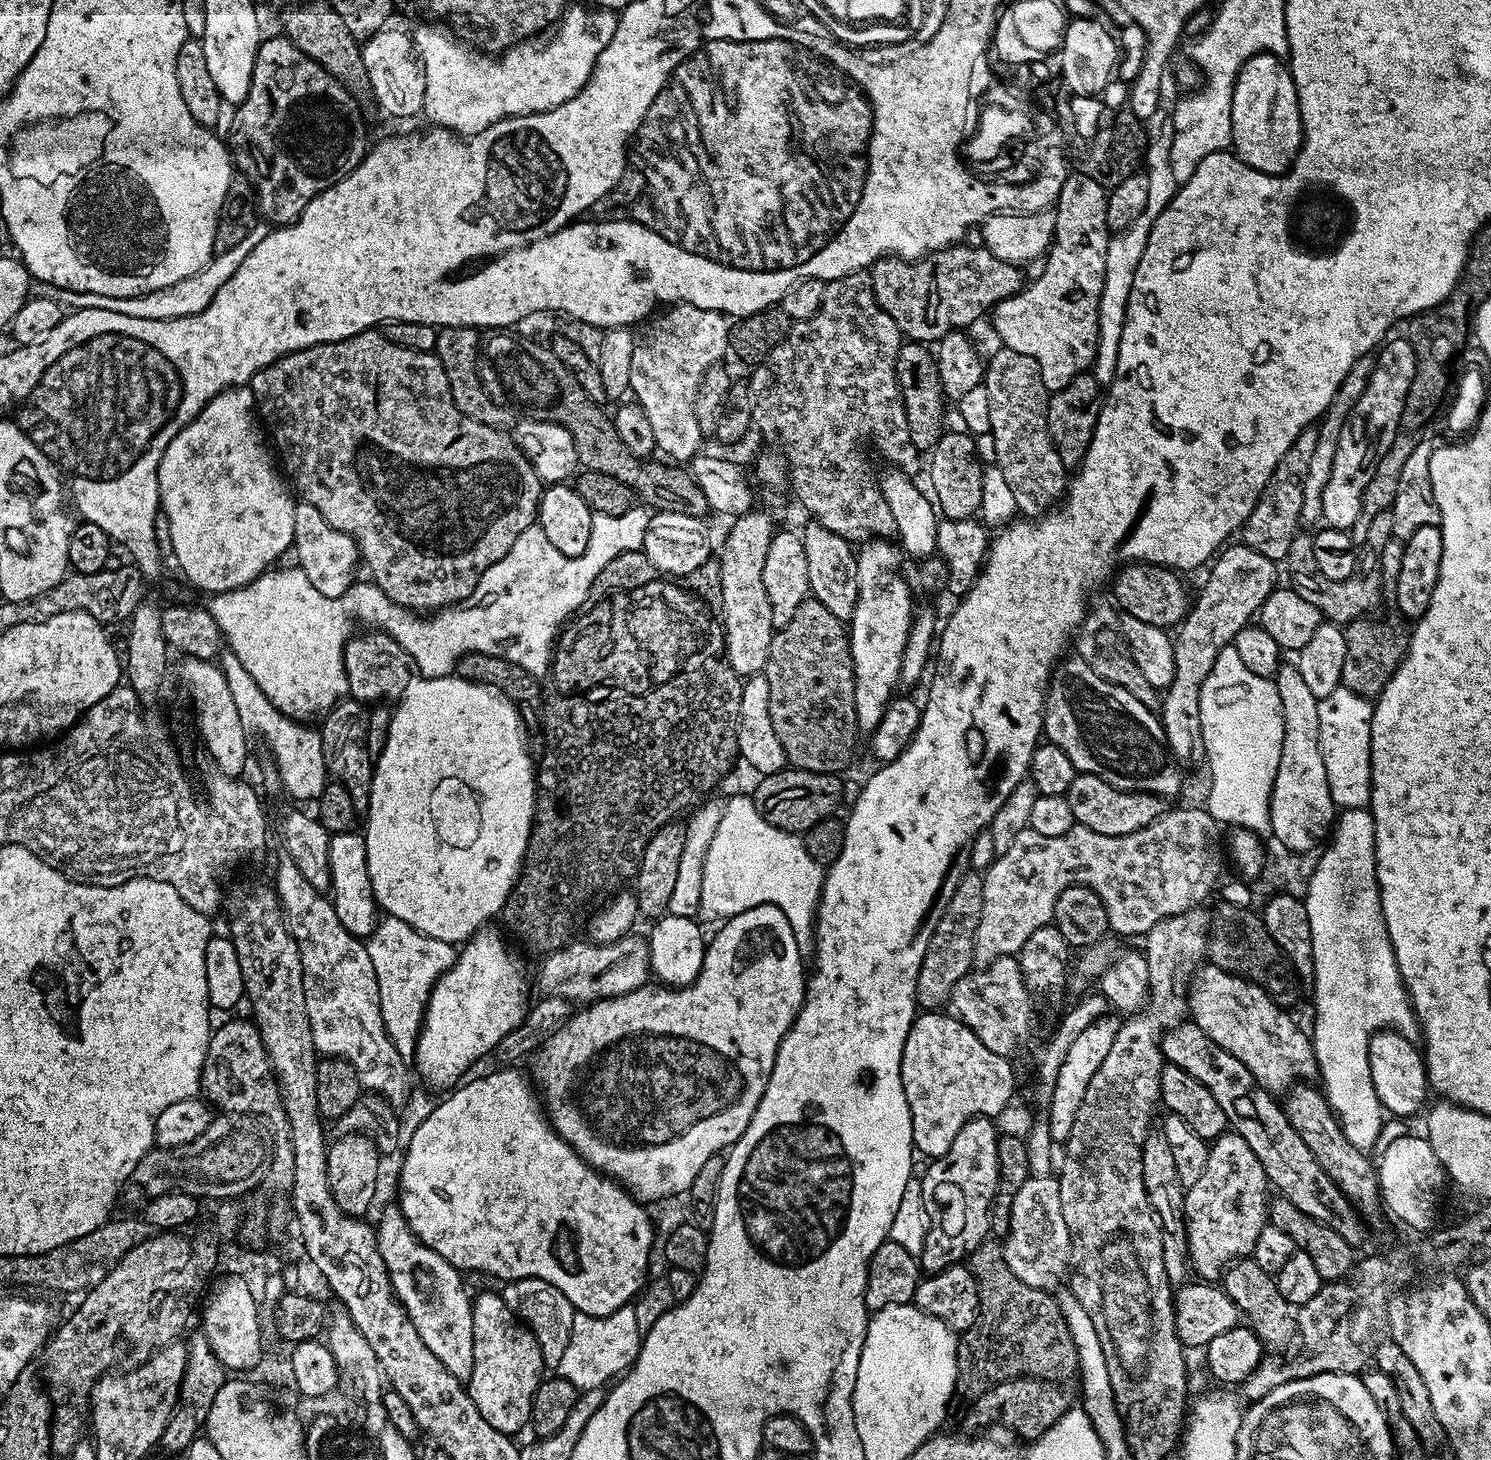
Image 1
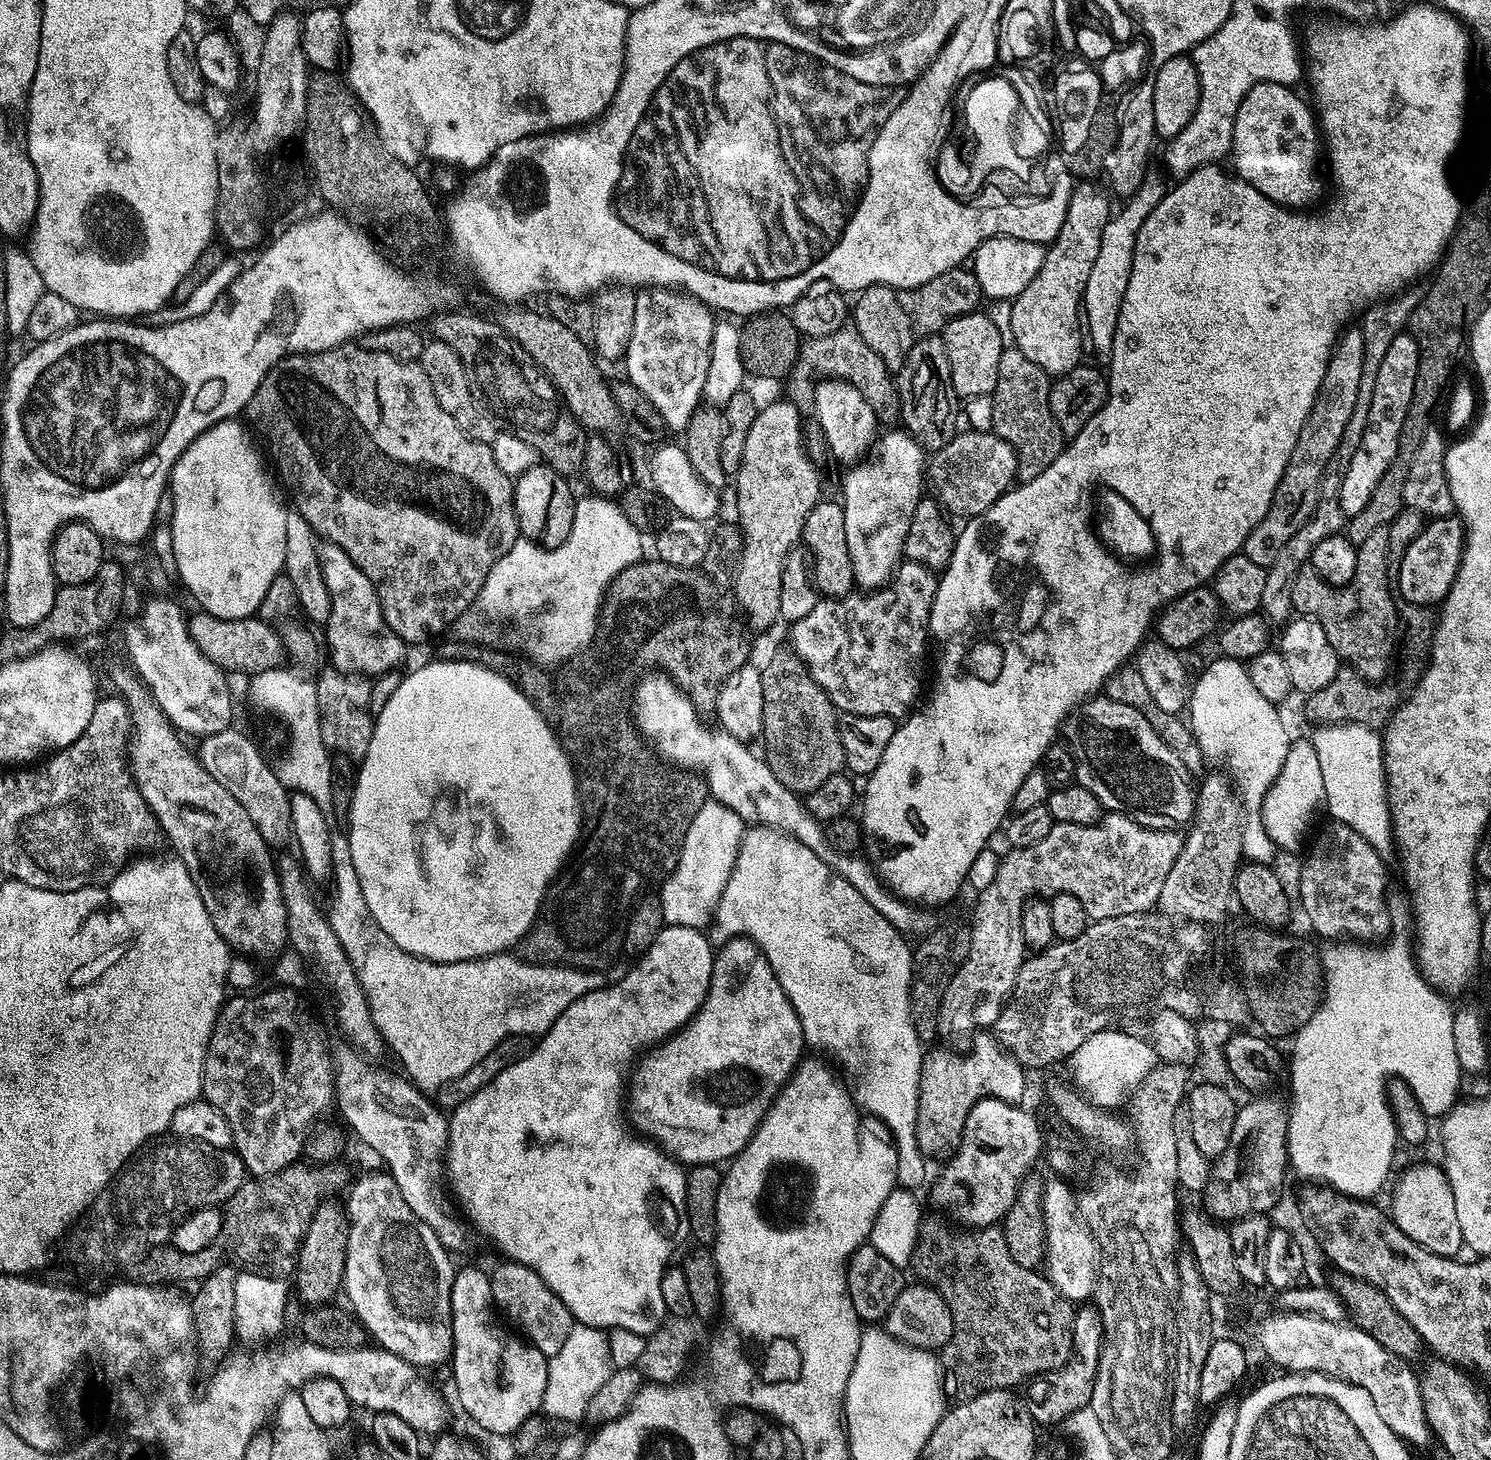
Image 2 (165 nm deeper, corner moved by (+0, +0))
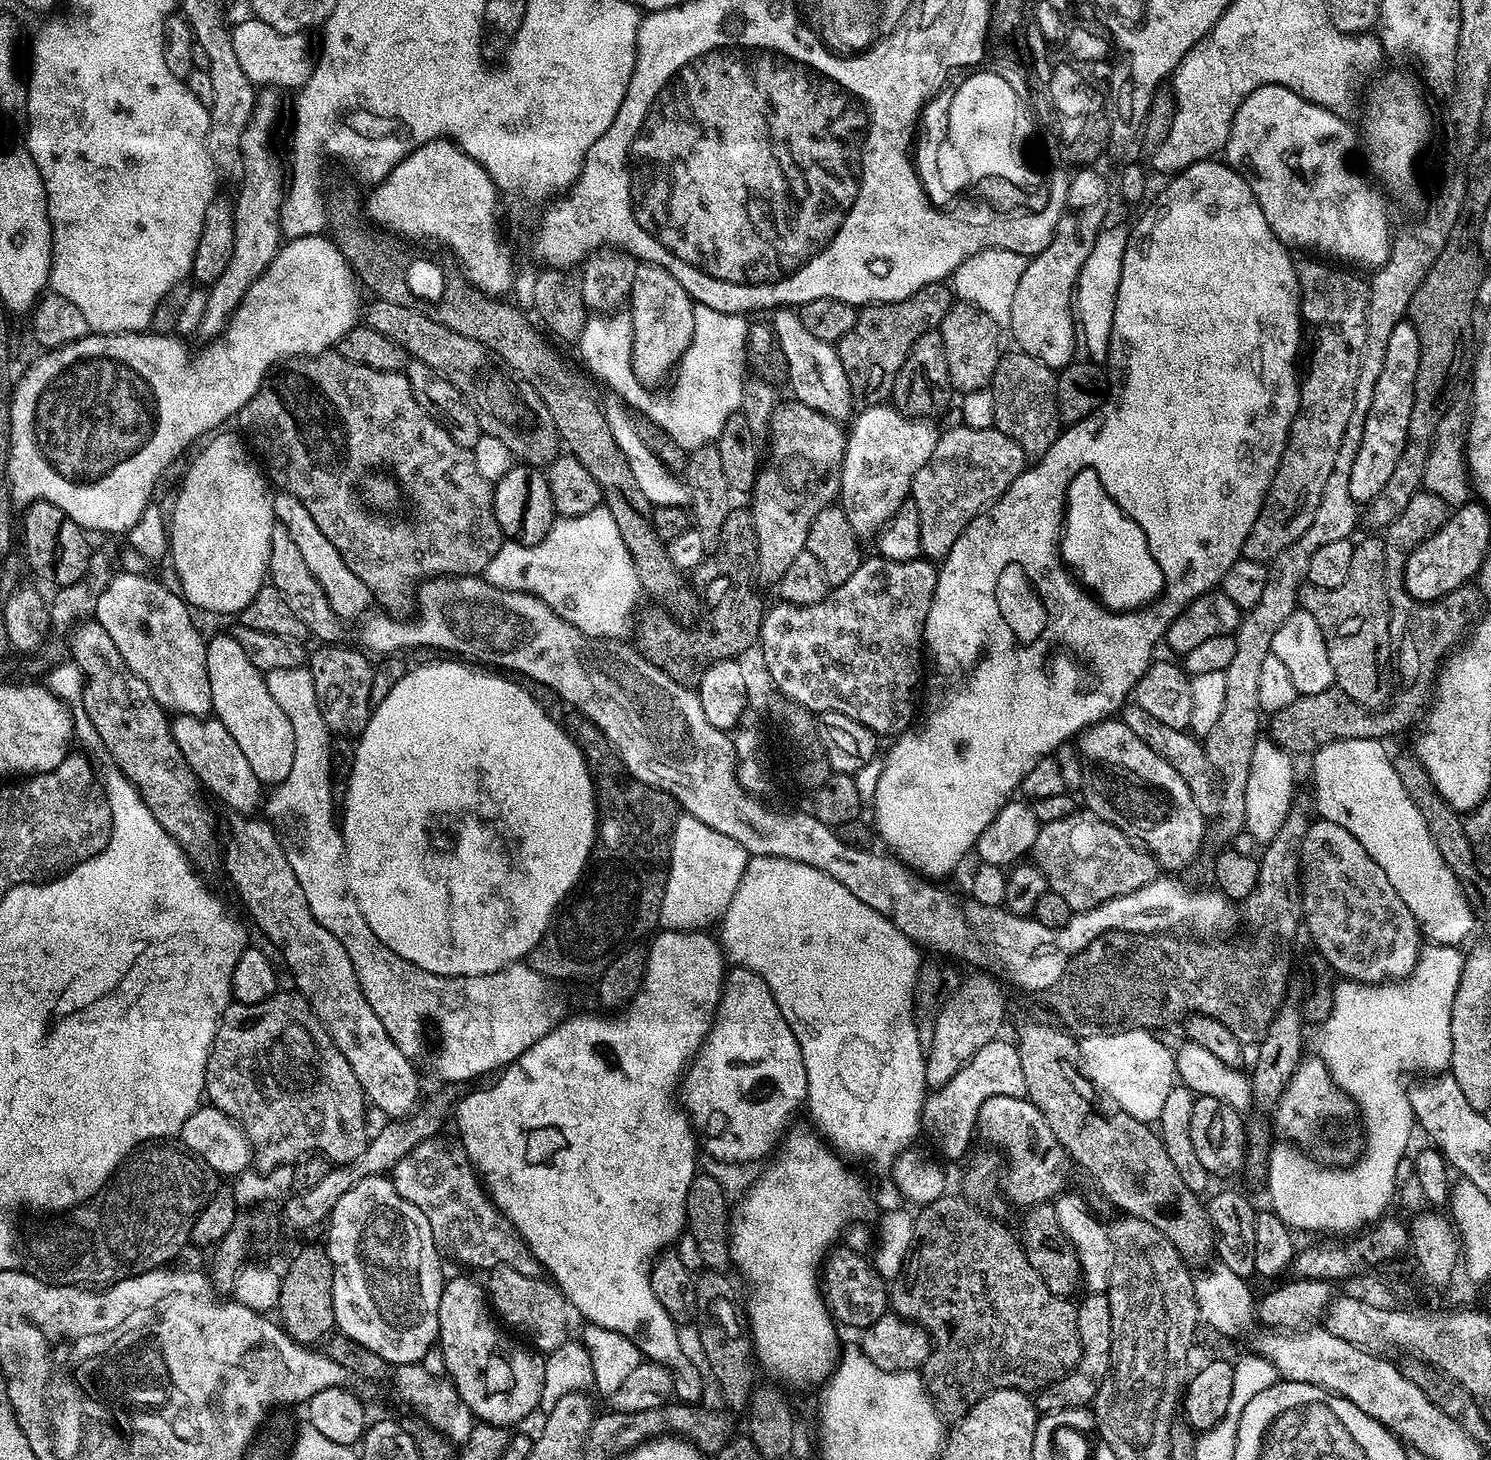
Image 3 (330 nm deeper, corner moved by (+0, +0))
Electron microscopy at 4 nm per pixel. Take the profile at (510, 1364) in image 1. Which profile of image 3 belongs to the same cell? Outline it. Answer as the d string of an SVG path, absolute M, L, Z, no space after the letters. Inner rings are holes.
M468 1276L445 1279L438 1326L438 1346L446 1358L447 1379L458 1390L462 1402L470 1406L477 1421L513 1426L540 1408L544 1356L511 1340L513 1337L498 1323L481 1285L479 1288Z

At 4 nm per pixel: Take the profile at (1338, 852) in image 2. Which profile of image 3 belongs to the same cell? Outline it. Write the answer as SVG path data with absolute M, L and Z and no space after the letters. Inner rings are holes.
M1313 819L1302 838L1300 867L1302 869L1302 924L1306 932L1308 928L1313 942L1316 943L1315 951L1332 967L1333 973L1345 980L1354 980L1358 984L1377 985L1407 980L1416 966L1416 959L1420 956L1422 947L1420 925L1416 923L1414 914L1410 914L1410 906L1406 906L1406 902L1402 902L1402 898L1398 898L1398 890L1394 890L1394 886L1390 886L1390 878L1386 878L1386 870L1382 870L1382 866L1378 866L1378 862L1374 862L1374 858L1370 858L1370 854L1366 854L1362 842L1358 842L1358 838L1354 838L1354 834L1350 834L1348 830L1338 826L1338 822Z

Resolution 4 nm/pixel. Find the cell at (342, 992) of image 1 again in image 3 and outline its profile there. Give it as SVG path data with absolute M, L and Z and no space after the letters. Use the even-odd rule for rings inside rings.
M459 1139L422 1141L394 1165L390 1179L406 1202L418 1206L418 1210L426 1214L436 1247L447 1259L449 1256L468 1268L509 1268L535 1280L541 1279L538 1258L532 1256L528 1243L492 1201Z

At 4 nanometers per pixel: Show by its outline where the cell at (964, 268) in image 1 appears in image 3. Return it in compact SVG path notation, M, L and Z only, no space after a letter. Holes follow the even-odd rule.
M941 282L922 286L922 290L901 300L885 304L870 304L857 311L854 330L850 330L850 334L842 337L835 345L835 349L842 362L842 370L846 370L846 378L853 397L859 403L861 400L861 405L876 406L891 397L894 378L898 374L898 370L902 370L902 362L906 362L906 354L910 354L910 346L914 346L914 342L918 342L918 338L922 338L922 334L937 331L942 318L946 318L946 314L952 309L953 303L954 293L951 287L947 283Z

